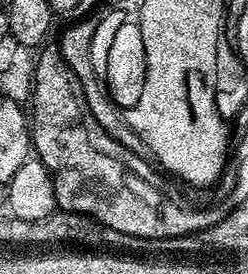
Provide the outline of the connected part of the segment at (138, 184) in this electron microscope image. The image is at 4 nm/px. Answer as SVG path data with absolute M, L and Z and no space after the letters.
M43 44L36 56L34 90L28 104L32 118L32 149L50 173L59 210L83 213L112 227L112 231L163 243L169 242L169 237L201 234L217 224L218 213L201 213L182 201L180 194L169 193L158 182L155 166L142 153L133 153L116 143L116 139L92 119L92 111L88 111L84 99L84 87L80 79L76 79L72 67L64 63L64 55L57 44Z

